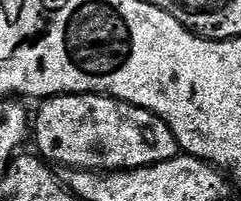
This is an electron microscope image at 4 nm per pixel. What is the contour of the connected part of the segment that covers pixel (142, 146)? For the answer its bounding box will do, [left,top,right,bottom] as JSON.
[35,94,179,172]

